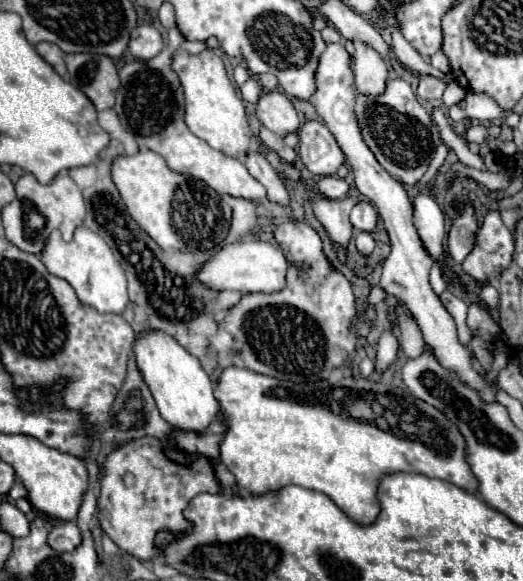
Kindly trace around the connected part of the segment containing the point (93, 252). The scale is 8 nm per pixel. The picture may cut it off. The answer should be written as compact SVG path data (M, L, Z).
M84 226L76 228L74 238L70 242L64 242L58 230L52 232L52 236L48 236L48 240L44 242L44 252L40 252L40 260L44 262L48 272L66 280L76 290L78 300L82 304L88 304L98 312L114 314L122 314L124 308L128 306L126 276L108 244L102 240L102 236L98 236L90 228Z

